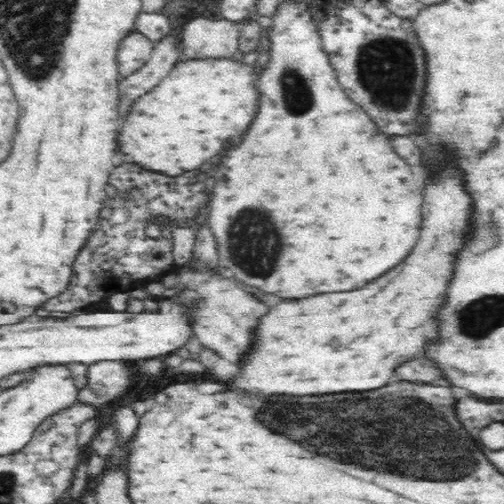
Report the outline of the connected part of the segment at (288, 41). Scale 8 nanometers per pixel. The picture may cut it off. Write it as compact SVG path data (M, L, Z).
M283 2L278 6L270 24L267 38L267 49L270 55L268 70L264 72L260 80L260 92L262 92L262 104L258 112L256 124L252 124L248 136L242 140L240 146L230 148L222 154L222 162L218 166L218 172L214 174L214 188L212 188L212 200L207 201L207 221L216 239L218 247L218 260L216 267L229 274L241 285L256 288L264 294L274 294L278 298L286 300L302 300L316 294L326 292L344 292L344 290L358 290L372 280L380 278L384 272L392 270L400 262L406 260L406 256L412 252L420 238L422 228L422 202L424 192L412 192L416 180L412 178L412 168L394 152L390 146L390 140L386 134L376 130L376 124L368 118L368 114L350 102L350 98L344 94L336 80L336 73L330 67L328 56L322 51L320 36L317 26L308 10L306 2L296 3Z

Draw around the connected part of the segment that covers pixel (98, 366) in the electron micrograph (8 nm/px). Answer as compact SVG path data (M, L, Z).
M116 361L94 363L89 367L88 383L80 389L80 402L98 407L118 398L130 384L130 372Z

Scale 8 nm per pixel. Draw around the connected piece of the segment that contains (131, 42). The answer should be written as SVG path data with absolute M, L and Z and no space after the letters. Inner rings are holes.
M135 30L123 39L117 52L117 64L120 66L119 74L123 78L138 72L152 56L155 44Z

